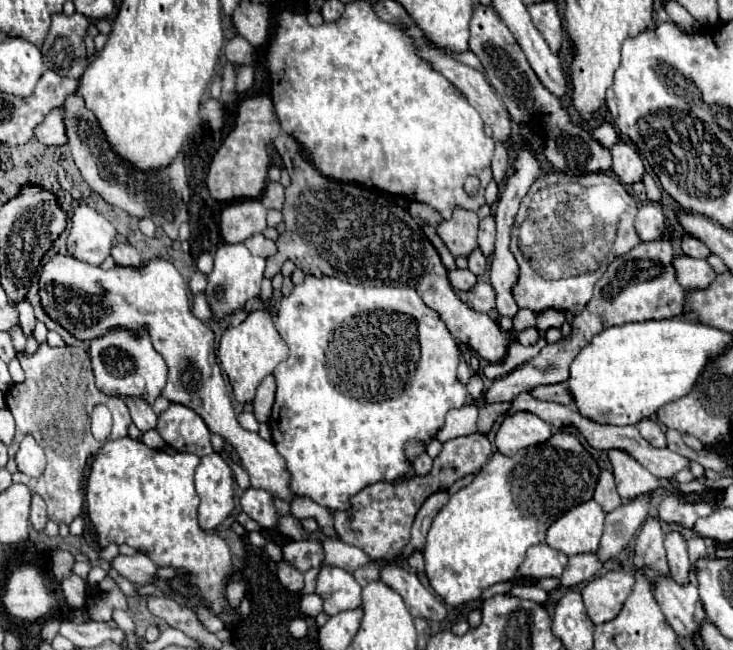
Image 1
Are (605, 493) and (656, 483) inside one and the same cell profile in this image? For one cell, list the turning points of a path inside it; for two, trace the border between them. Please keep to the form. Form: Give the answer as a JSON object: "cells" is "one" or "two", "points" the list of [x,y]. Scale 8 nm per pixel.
{"cells":"two","points":[[610,468],[614,475],[617,493],[619,493],[619,495],[622,497],[623,503]]}

